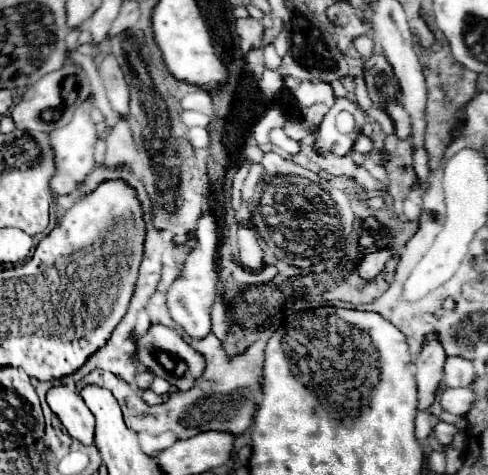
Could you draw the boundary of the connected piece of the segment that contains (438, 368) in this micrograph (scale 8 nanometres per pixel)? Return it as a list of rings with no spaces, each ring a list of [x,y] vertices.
[[[430,335],[416,361],[416,383],[418,383],[418,409],[428,409],[436,401],[436,391],[444,375],[446,355],[440,343]]]

